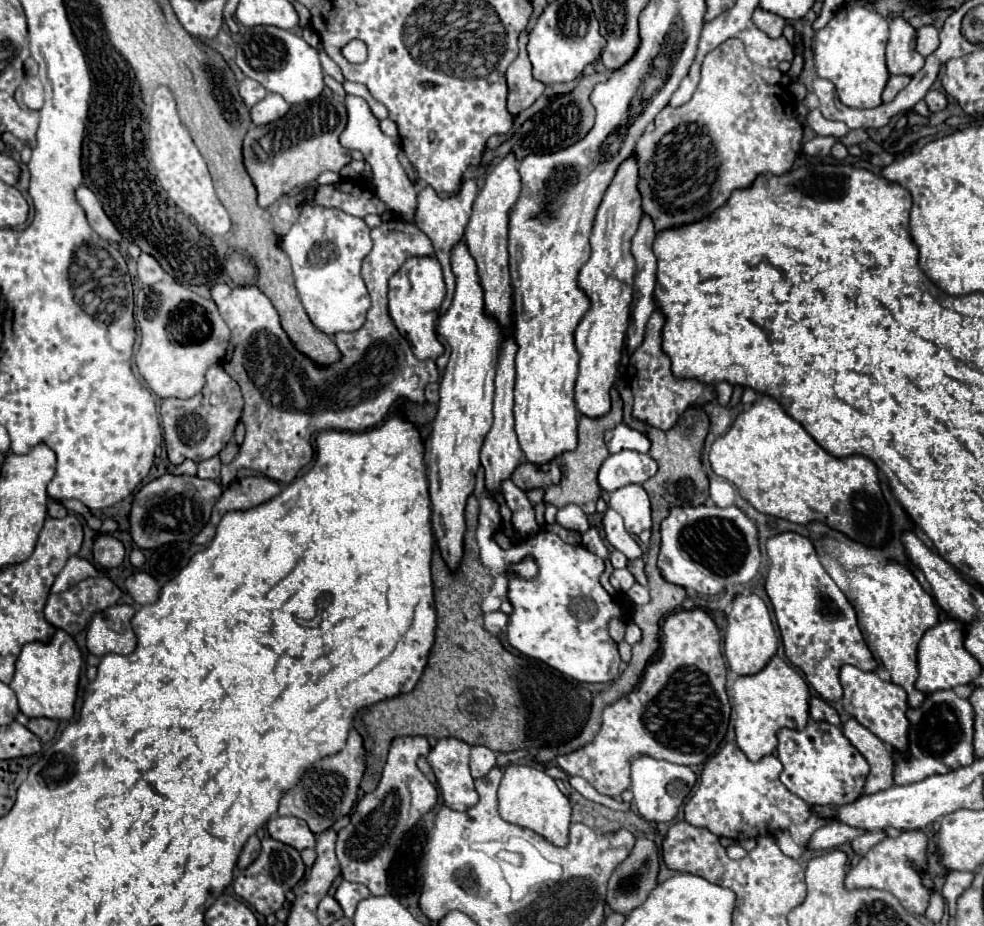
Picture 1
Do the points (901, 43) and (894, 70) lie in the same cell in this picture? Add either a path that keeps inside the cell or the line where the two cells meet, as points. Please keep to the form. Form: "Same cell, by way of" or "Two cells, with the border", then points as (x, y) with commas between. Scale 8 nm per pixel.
Same cell, by way of (891, 52), (892, 63)

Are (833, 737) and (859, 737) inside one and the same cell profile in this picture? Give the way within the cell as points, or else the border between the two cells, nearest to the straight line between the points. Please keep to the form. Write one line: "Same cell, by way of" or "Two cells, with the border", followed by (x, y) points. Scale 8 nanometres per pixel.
Two cells, with the border (842, 727), (843, 734), (847, 738), (848, 743), (851, 743), (852, 747), (855, 747), (856, 751), (860, 752), (860, 755), (867, 760), (868, 764)

